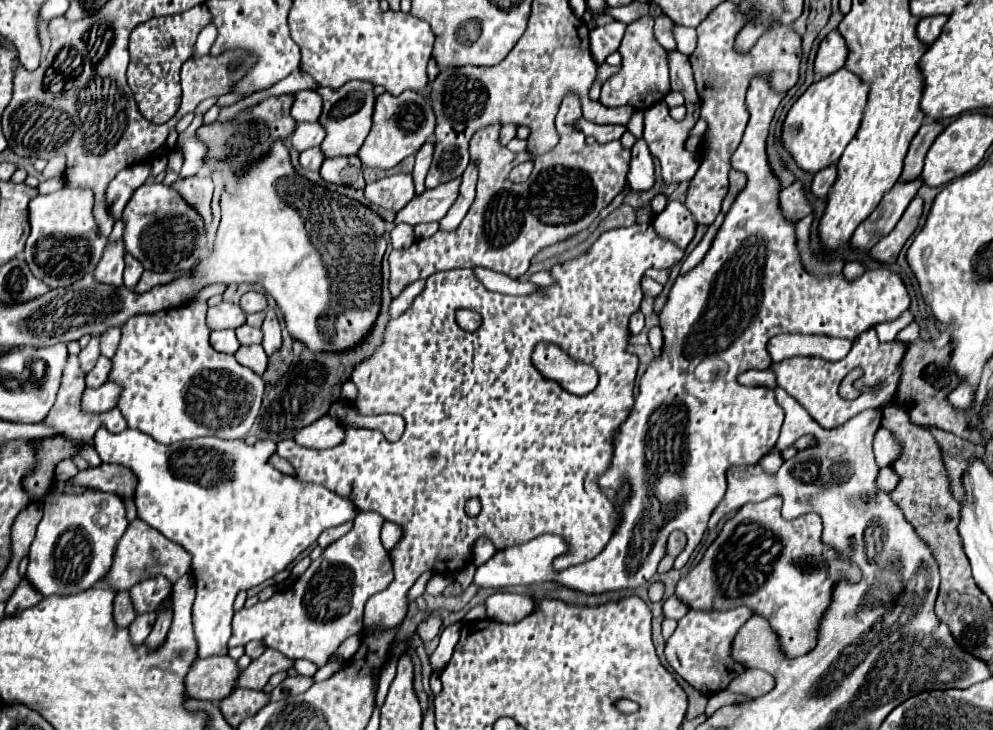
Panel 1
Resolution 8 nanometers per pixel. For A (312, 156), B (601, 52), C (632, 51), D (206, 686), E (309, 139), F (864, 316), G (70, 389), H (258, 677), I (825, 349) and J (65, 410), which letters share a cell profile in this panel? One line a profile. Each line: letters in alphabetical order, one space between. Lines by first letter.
A
B
C
D
E
F
G J
H
I

